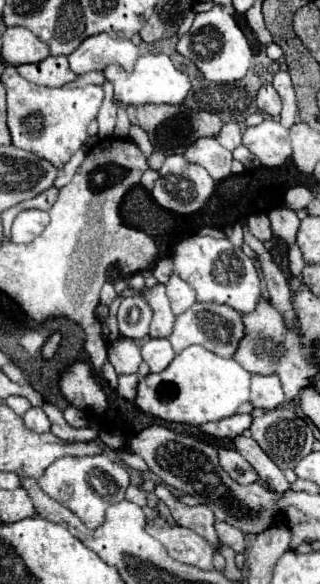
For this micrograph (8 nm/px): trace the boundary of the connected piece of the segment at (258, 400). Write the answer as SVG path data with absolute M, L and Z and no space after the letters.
M258 374L252 376L250 392L252 392L250 394L250 404L254 408L272 410L272 408L280 406L282 402L286 402L278 376L258 376Z

